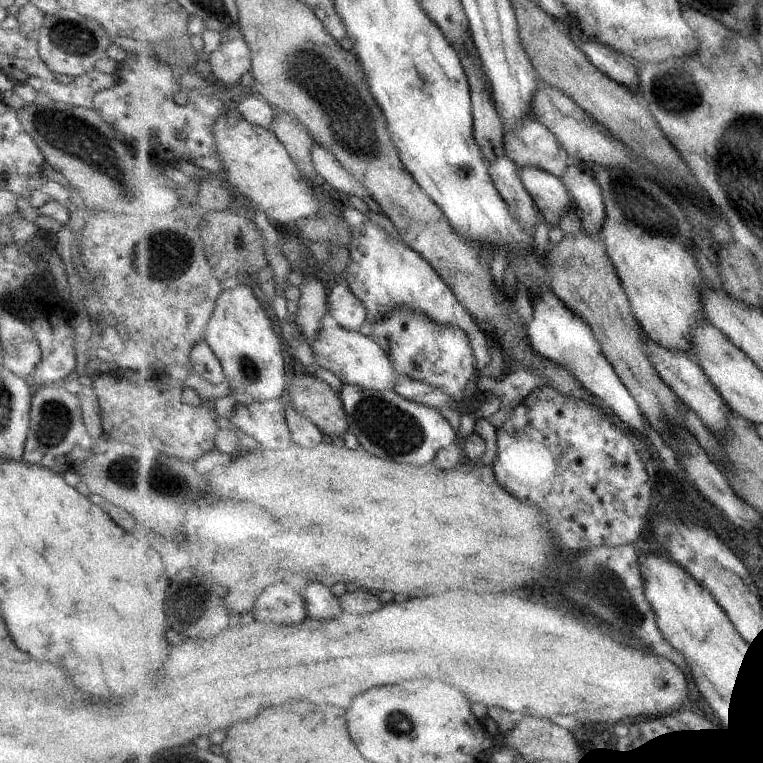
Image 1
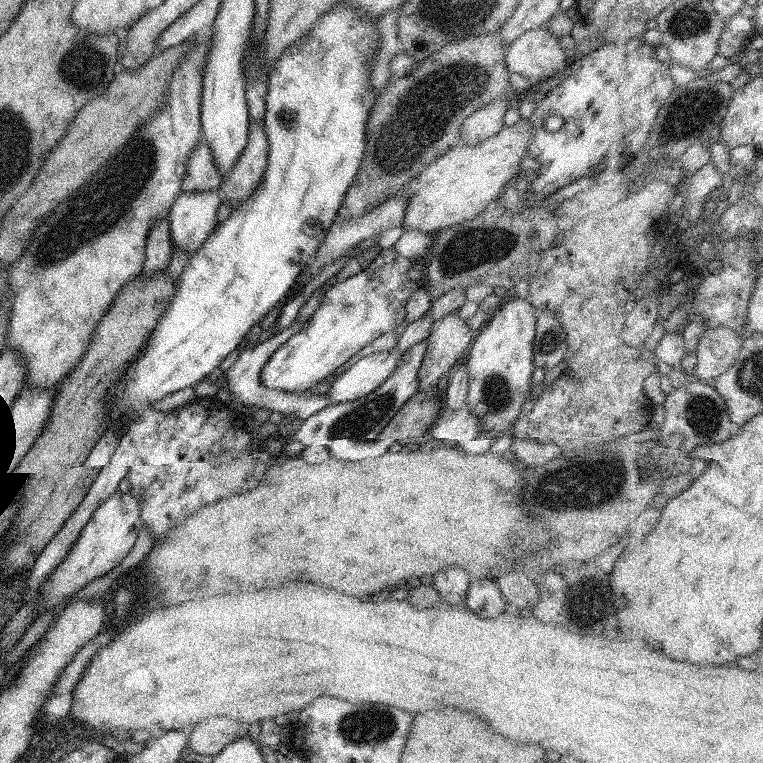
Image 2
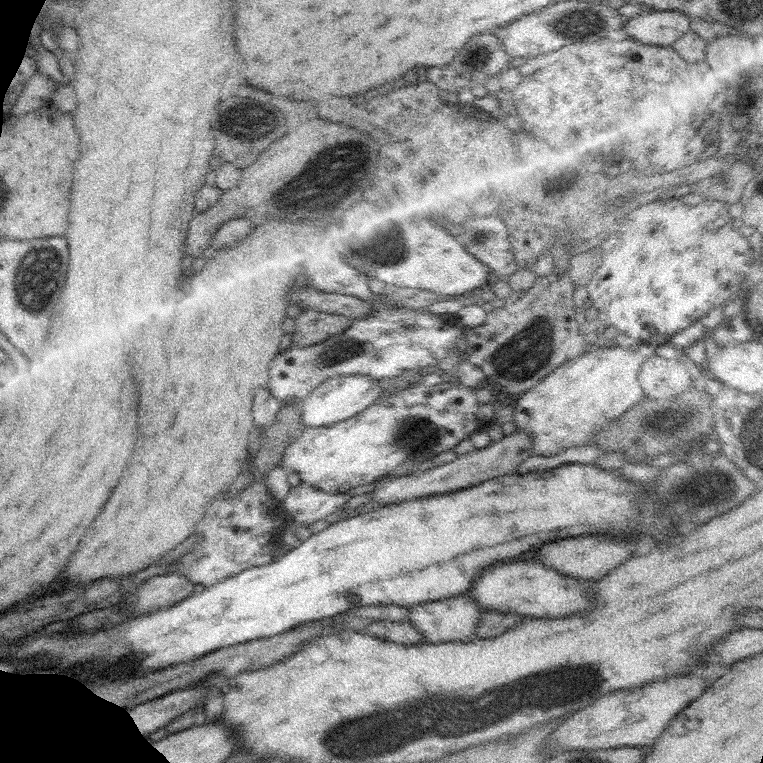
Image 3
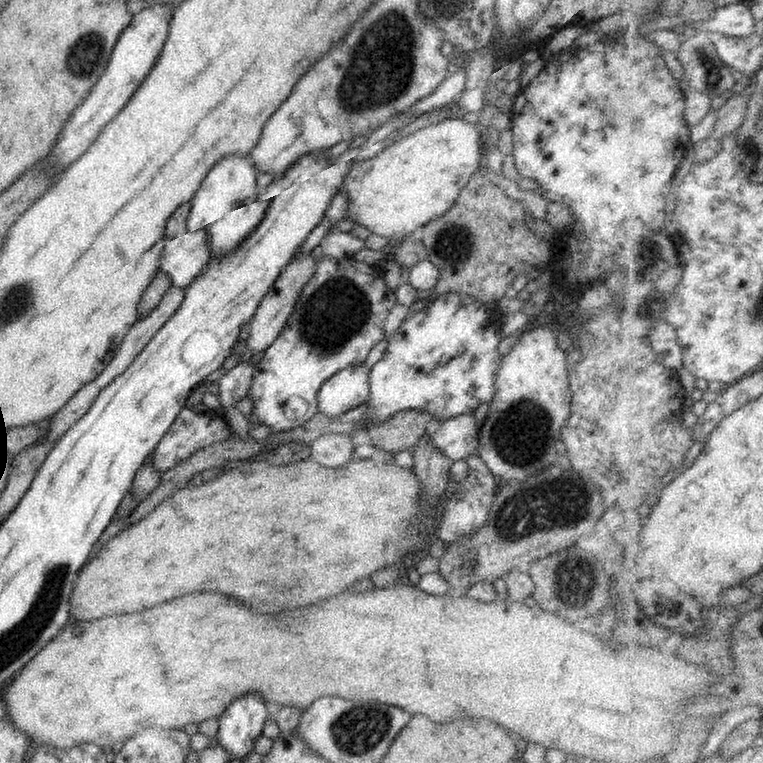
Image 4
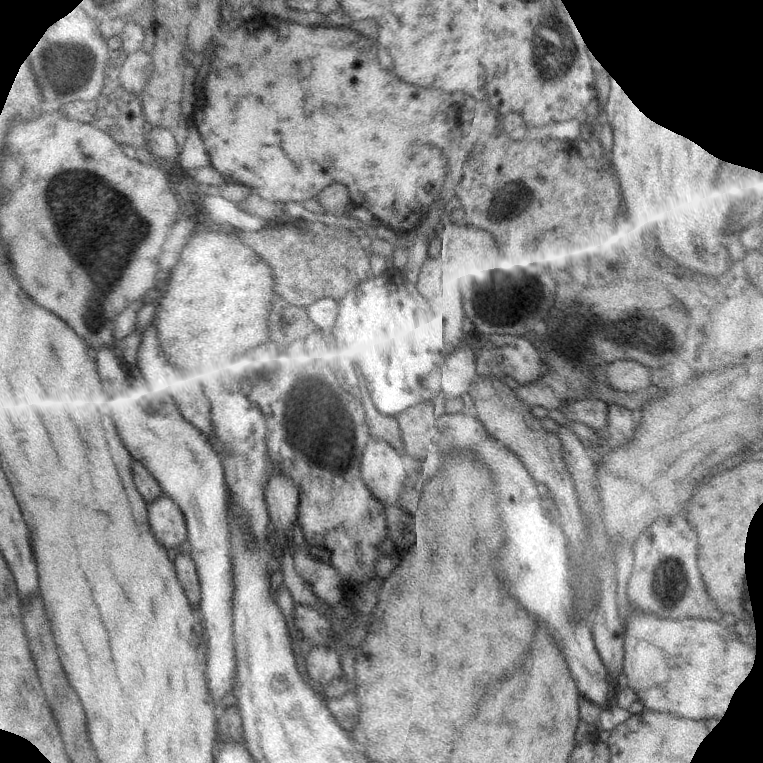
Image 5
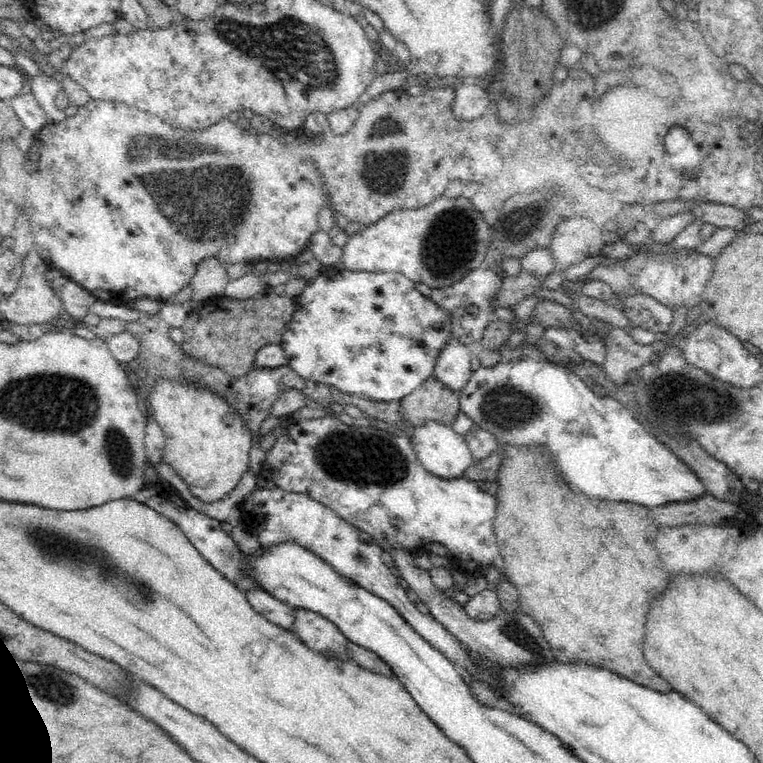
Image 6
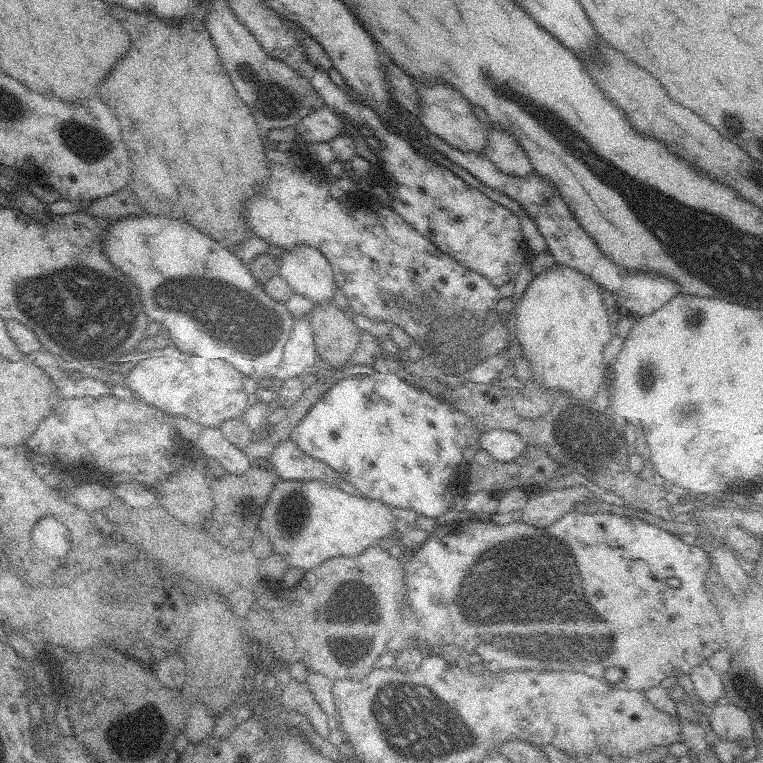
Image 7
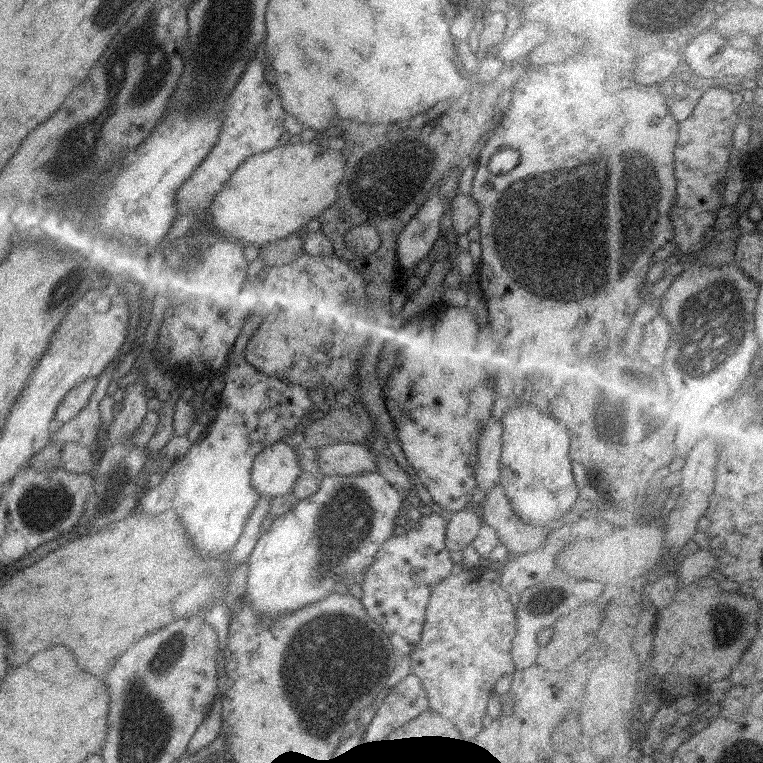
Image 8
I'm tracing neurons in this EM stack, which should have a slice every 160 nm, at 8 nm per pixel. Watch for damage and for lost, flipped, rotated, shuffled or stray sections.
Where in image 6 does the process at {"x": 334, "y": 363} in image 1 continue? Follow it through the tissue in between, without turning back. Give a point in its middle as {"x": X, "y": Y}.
{"x": 440, "y": 447}

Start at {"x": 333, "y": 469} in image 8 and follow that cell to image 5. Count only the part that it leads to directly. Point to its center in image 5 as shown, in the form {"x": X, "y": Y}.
{"x": 455, "y": 376}

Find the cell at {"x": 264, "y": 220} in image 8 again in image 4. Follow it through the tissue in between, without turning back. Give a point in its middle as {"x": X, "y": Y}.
{"x": 416, "y": 178}

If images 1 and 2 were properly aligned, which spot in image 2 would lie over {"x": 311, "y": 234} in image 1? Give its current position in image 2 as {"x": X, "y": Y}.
{"x": 452, "y": 236}

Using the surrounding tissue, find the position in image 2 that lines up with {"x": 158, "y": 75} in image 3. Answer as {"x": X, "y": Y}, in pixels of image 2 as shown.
{"x": 603, "y": 696}

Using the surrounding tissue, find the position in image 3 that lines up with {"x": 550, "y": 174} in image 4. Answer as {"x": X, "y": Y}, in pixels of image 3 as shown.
{"x": 603, "y": 304}

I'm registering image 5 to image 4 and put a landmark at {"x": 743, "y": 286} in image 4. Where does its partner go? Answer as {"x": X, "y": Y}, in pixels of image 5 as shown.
{"x": 527, "y": 22}

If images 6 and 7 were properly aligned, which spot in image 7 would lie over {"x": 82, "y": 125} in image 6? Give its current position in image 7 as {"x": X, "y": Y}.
{"x": 654, "y": 672}

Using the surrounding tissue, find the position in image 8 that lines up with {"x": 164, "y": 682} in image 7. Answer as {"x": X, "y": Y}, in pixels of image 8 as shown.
{"x": 682, "y": 600}

